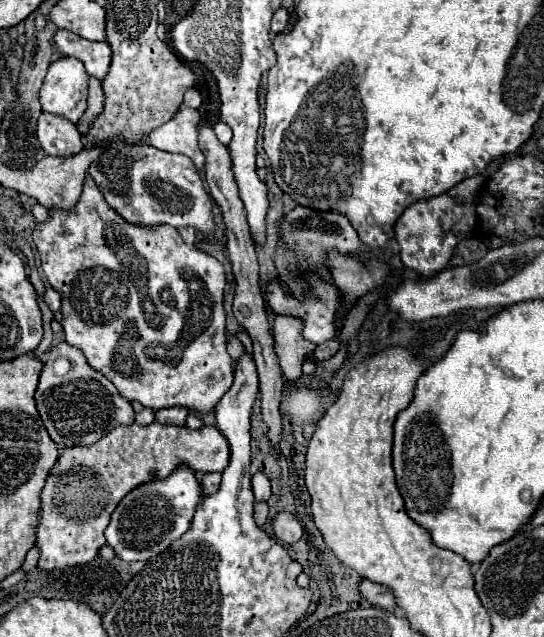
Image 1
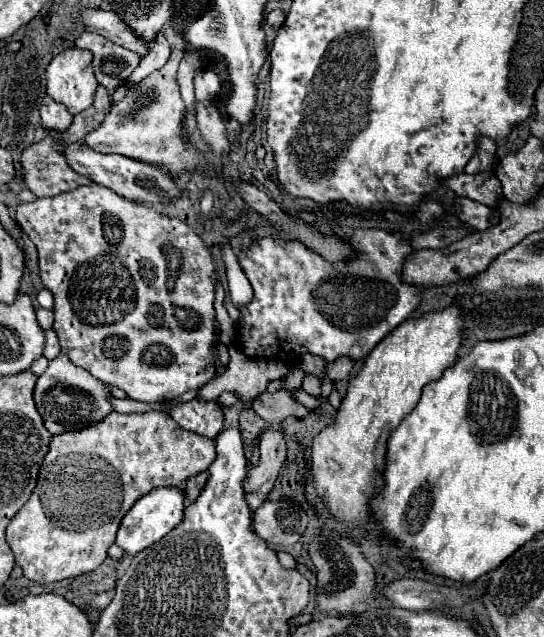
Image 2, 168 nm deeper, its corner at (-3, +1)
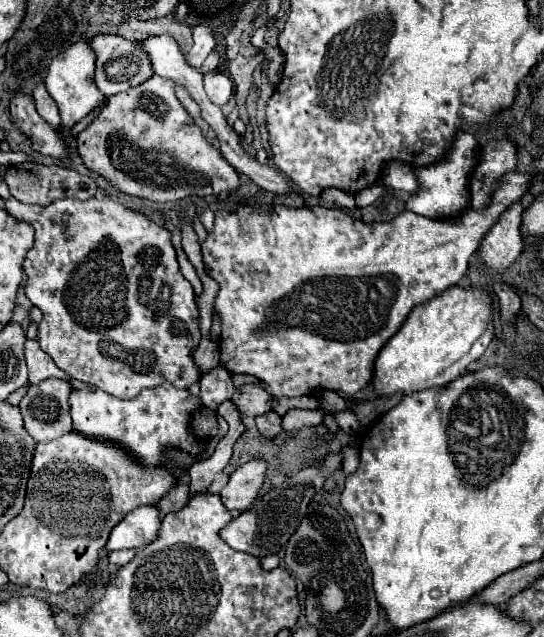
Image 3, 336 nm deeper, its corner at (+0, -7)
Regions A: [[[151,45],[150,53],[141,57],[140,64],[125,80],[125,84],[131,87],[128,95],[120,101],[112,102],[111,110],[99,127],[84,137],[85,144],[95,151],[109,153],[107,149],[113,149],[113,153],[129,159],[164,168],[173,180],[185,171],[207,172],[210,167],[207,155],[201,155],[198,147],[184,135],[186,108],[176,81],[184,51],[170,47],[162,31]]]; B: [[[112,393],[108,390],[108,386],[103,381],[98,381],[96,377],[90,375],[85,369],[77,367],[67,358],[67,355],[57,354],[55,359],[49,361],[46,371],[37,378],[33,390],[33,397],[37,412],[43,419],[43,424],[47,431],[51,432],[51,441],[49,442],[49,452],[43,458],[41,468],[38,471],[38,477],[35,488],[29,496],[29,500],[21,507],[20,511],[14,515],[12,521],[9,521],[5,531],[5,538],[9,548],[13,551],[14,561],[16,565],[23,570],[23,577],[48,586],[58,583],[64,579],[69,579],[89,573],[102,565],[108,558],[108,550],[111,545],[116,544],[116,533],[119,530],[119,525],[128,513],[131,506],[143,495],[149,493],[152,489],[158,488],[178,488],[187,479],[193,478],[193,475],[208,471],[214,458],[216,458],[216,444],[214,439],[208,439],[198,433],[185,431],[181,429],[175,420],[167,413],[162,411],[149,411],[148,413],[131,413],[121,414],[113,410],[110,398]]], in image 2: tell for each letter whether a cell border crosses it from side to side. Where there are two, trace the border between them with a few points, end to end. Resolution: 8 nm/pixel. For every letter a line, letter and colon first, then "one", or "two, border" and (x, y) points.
A: two, border (172, 48), (168, 59), (159, 68), (153, 70), (131, 87)
B: two, border (113, 411), (91, 425), (76, 430), (60, 432), (52, 436)

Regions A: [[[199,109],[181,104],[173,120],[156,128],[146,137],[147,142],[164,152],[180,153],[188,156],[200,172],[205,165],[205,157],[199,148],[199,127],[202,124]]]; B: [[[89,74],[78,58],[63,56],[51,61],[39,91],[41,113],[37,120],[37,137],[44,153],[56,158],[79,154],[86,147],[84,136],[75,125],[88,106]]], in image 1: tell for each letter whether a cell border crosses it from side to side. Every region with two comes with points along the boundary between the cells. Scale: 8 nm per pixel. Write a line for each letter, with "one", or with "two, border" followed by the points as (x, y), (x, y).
A: one
B: two, border (41, 111), (62, 115), (74, 124)

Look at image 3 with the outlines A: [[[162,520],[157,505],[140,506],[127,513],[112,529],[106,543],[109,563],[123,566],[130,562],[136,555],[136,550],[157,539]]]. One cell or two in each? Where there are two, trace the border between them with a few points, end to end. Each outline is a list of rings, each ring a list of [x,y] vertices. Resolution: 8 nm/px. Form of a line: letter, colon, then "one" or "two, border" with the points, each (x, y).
A: two, border (135, 550), (120, 549), (107, 552)

